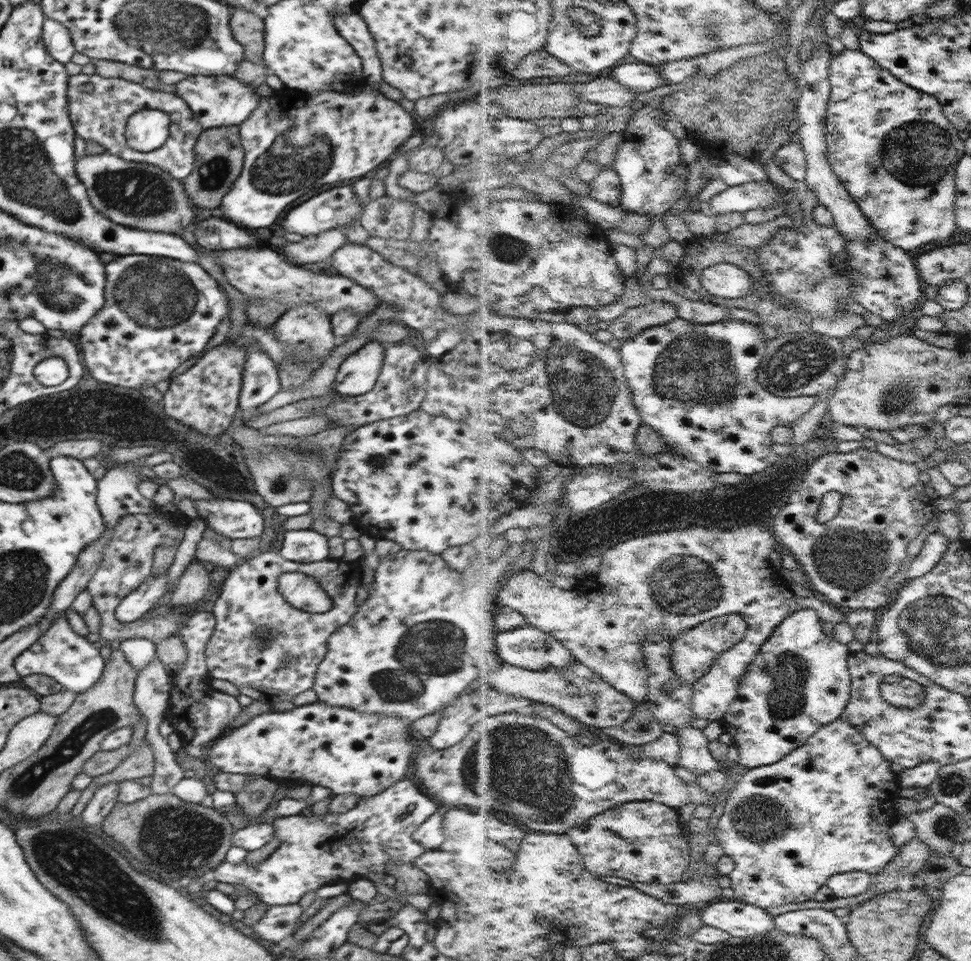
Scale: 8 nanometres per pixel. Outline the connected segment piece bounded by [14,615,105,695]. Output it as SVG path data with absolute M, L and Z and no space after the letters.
M56 615L51 626L43 635L38 637L36 643L32 644L27 650L24 650L24 652L14 660L14 666L16 666L16 672L18 672L18 676L21 678L34 674L46 675L52 678L56 683L59 683L63 690L75 692L75 694L78 695L88 691L88 689L92 689L94 684L98 683L98 680L103 674L105 662L102 656L100 656L100 650L94 648L86 637L76 634L76 632L70 628L70 623L66 620L65 615Z

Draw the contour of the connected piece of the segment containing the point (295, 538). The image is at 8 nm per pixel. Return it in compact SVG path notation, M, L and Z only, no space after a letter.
M312 529L289 530L282 540L280 554L286 560L309 563L329 558L328 537Z

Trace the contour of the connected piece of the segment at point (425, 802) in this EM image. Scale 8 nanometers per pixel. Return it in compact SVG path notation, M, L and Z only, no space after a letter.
M404 778L380 794L359 798L355 807L344 813L278 817L272 820L275 837L281 840L276 851L256 867L224 860L213 870L215 879L244 885L268 905L286 905L298 903L306 892L329 883L349 883L369 872L386 872L387 864L411 862L427 851L414 840L413 832L438 808L420 790L416 782Z

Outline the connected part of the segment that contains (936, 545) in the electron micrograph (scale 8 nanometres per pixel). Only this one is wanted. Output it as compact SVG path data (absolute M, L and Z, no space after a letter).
M939 532L930 533L926 536L924 546L906 572L907 577L903 584L908 581L922 578L928 574L945 555L949 546L949 540Z

